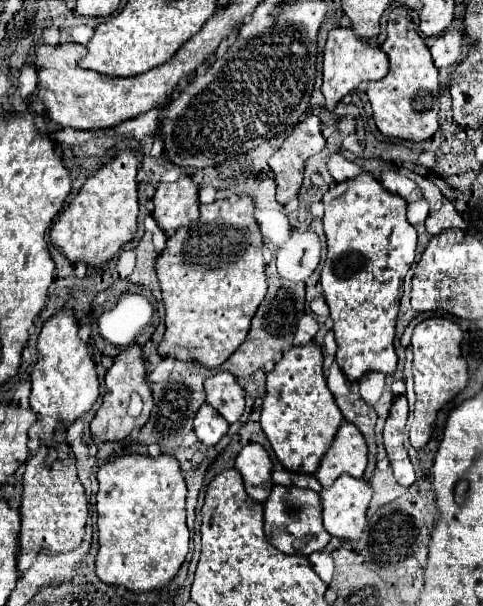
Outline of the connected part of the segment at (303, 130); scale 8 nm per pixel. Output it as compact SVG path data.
M308 116L304 122L298 122L292 134L284 140L280 150L268 160L274 180L278 184L276 200L280 204L288 204L302 186L304 162L324 148L326 140L320 132L320 118Z

